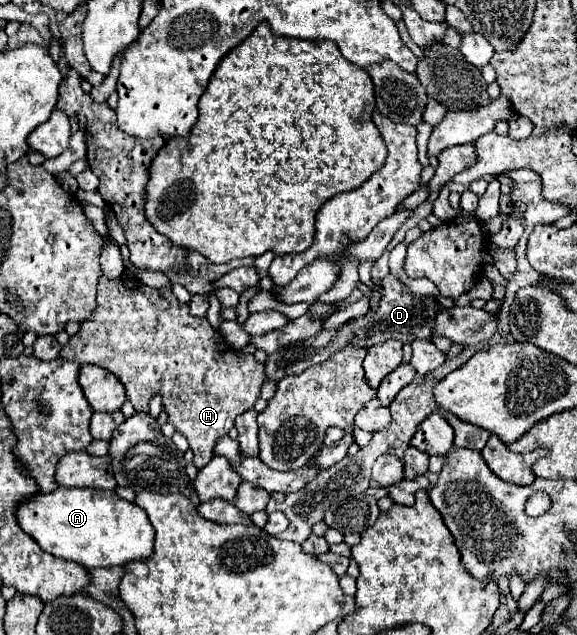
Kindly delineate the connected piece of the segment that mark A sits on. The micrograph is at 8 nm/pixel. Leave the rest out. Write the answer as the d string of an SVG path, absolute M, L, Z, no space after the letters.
M57 487L57 491L35 495L31 501L19 505L17 521L41 549L55 557L75 561L85 569L145 561L155 541L155 529L149 525L147 513L135 503L121 499L115 491Z

